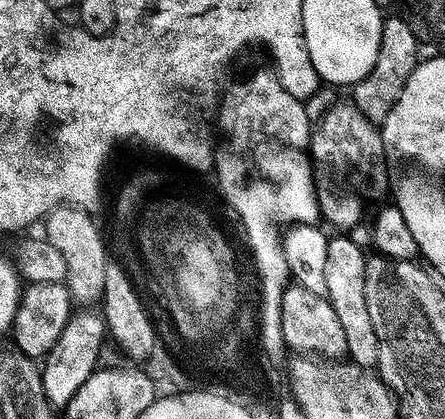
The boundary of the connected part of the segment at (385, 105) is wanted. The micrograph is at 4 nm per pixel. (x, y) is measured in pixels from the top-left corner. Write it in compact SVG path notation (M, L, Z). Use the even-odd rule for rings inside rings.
M386 18L385 28L383 29L383 41L379 50L379 59L375 64L375 69L371 70L370 75L352 88L351 101L373 123L384 125L391 109L399 105L399 97L403 97L403 89L407 89L407 81L415 73L417 64L422 62L423 45L412 32L412 25L408 18L392 19Z

